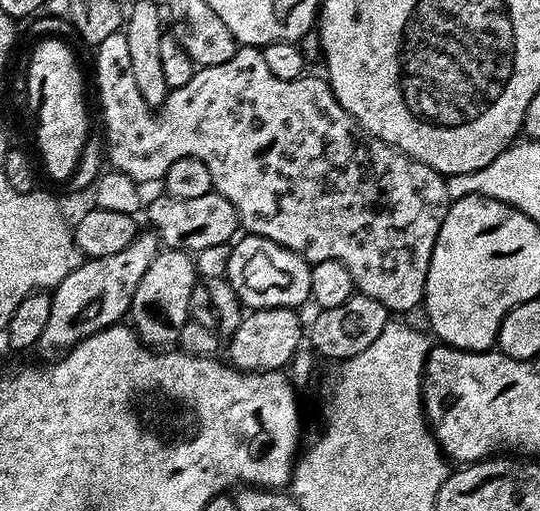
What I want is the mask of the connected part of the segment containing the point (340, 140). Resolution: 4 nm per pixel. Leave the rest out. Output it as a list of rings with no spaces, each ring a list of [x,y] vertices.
[[[124,32],[107,36],[107,40],[103,40],[97,45],[95,54],[97,54],[97,94],[101,97],[101,114],[105,117],[105,150],[109,153],[108,165],[112,169],[131,176],[139,184],[160,183],[164,179],[167,168],[171,168],[171,164],[175,164],[175,160],[184,158],[203,160],[203,164],[207,164],[207,172],[211,172],[214,191],[223,195],[227,200],[231,200],[242,231],[271,240],[275,244],[295,252],[310,264],[323,260],[341,262],[343,268],[347,268],[347,272],[351,272],[354,287],[360,293],[379,300],[379,304],[386,306],[390,312],[397,312],[397,310],[408,312],[416,310],[422,305],[435,240],[439,236],[439,228],[447,216],[451,201],[445,187],[445,178],[438,170],[432,170],[422,162],[414,162],[400,150],[396,150],[383,140],[368,134],[345,111],[343,104],[339,104],[335,92],[329,87],[328,81],[324,77],[302,76],[290,82],[279,80],[279,76],[274,76],[267,68],[267,60],[263,60],[258,47],[241,46],[235,52],[235,56],[231,56],[231,60],[227,60],[227,64],[215,64],[194,69],[191,80],[187,80],[187,84],[183,84],[183,88],[170,90],[165,97],[165,103],[156,107],[154,112],[143,100],[143,96],[139,96],[139,88],[135,84],[135,72],[131,72],[131,51],[127,48],[127,36]]]

